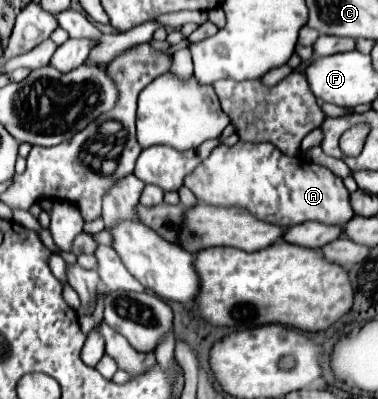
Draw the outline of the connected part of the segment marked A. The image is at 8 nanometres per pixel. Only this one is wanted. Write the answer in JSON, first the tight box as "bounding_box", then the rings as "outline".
{"bounding_box":[184,142,354,228],"outline":[[[236,142],[234,146],[216,146],[210,152],[208,160],[204,160],[200,166],[196,166],[186,176],[184,186],[188,186],[194,192],[198,202],[212,204],[212,206],[226,206],[226,208],[230,208],[230,206],[246,208],[258,220],[276,224],[280,228],[288,228],[288,226],[294,226],[294,224],[300,224],[306,220],[344,226],[354,216],[354,212],[350,208],[350,194],[348,194],[342,178],[332,174],[328,168],[306,160],[304,156],[294,156],[294,158],[286,156],[274,144],[268,144],[268,142],[260,142],[260,144]]]}

